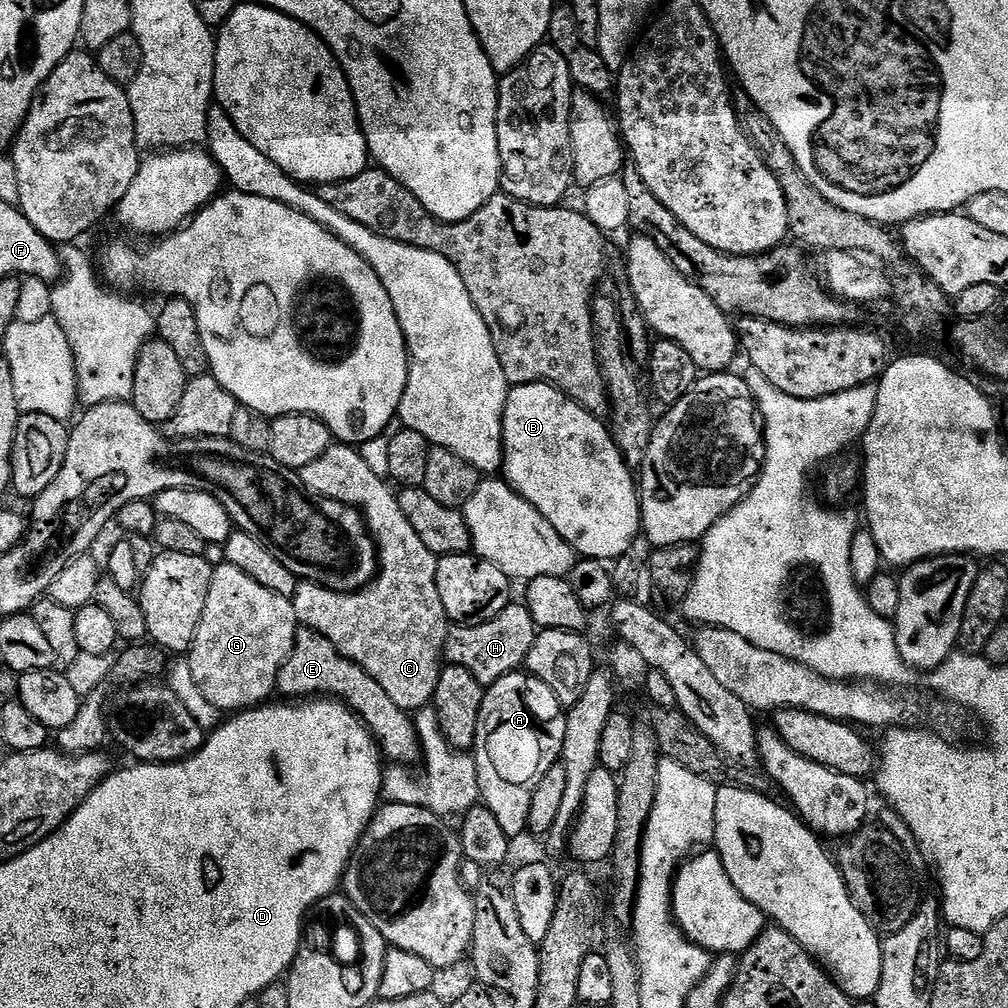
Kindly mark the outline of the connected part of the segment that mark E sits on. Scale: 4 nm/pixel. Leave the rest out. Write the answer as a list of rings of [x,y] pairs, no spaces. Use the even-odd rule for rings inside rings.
[[[301,627],[296,634],[296,644],[292,647],[292,652],[288,655],[288,661],[280,667],[280,673],[276,679],[276,692],[284,695],[284,698],[335,698],[337,701],[343,702],[348,700],[348,704],[353,708],[355,715],[363,721],[364,727],[374,737],[375,743],[378,745],[379,751],[385,757],[392,759],[391,763],[396,766],[412,766],[412,763],[419,761],[422,756],[419,734],[416,732],[416,725],[413,717],[407,711],[400,709],[386,696],[386,691],[378,686],[378,682],[374,680],[362,668],[344,657],[336,647],[328,641],[324,636],[320,636],[316,632],[312,632],[309,628]]]

